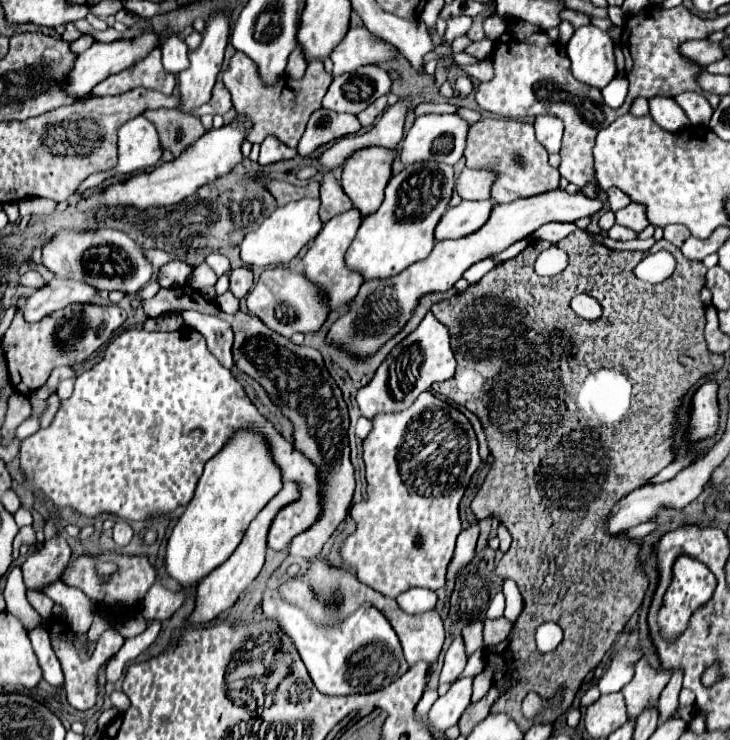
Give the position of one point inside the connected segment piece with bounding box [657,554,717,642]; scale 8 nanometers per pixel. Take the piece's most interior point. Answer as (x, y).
(692, 585)

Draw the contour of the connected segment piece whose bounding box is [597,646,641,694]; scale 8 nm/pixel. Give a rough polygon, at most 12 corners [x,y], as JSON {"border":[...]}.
{"border":[[623,646],[599,680],[599,692],[621,690],[633,678],[637,648]]}

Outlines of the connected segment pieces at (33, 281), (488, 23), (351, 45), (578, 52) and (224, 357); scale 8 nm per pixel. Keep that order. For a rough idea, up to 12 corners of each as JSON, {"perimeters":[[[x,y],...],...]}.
{"perimeters":[[[27,270],[21,276],[23,286],[43,286],[37,270]],[[497,14],[483,20],[483,30],[493,42],[507,28],[507,20]],[[351,28],[331,52],[333,76],[363,64],[389,62],[397,52]],[[593,24],[565,46],[573,76],[605,88],[617,74],[613,40]],[[181,312],[184,326],[201,332],[207,348],[225,368],[231,358],[233,330],[221,318]]]}

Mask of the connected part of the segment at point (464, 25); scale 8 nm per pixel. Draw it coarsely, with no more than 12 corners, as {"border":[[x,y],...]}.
{"border":[[457,16],[447,20],[445,46],[465,36],[473,26],[473,18]]}

